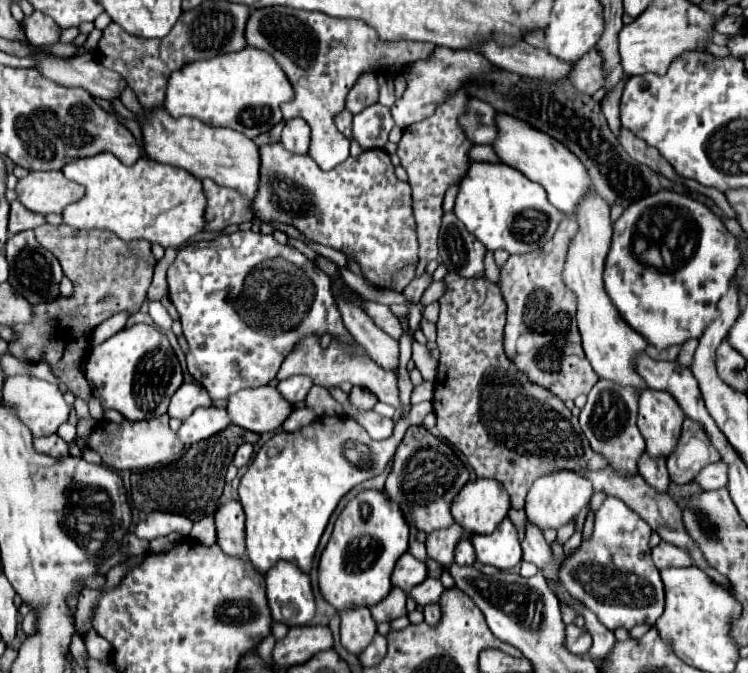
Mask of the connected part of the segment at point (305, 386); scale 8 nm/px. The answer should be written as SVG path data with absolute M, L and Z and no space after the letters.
M294 375L294 377L278 383L280 395L286 397L286 401L290 401L292 405L298 405L300 401L304 401L310 387L312 387L312 381L310 381L310 377L304 377L304 375Z

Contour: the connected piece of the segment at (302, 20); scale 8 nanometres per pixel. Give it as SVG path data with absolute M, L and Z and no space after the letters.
M266 7L266 9L256 9L250 13L248 23L246 23L246 43L250 47L262 49L266 53L270 53L276 63L282 67L282 71L286 73L288 81L294 87L294 99L288 103L282 103L282 115L285 121L300 117L304 119L310 129L312 129L312 143L310 143L310 151L308 155L318 163L320 169L330 171L336 165L340 165L342 161L348 159L348 149L350 149L350 141L338 133L336 125L334 125L334 115L338 115L340 111L344 111L344 101L348 91L352 89L352 85L356 83L356 79L372 69L374 65L378 67L378 73L384 73L384 69L388 65L408 65L414 63L418 59L428 59L430 53L434 51L434 45L430 43L420 43L420 41L390 41L384 43L378 39L376 31L372 27L368 27L364 21L360 19L336 19L324 13L312 13L312 11L298 11L292 7Z

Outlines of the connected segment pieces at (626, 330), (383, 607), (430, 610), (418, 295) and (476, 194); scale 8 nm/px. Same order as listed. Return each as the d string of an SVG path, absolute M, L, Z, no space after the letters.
M598 195L586 197L582 205L576 211L576 221L580 225L576 237L572 239L572 245L568 249L566 269L564 269L564 283L576 293L578 299L578 329L582 333L582 345L584 353L596 371L600 379L614 381L622 387L632 387L636 395L646 391L646 381L638 375L636 359L640 353L644 353L648 341L636 333L626 321L618 315L616 307L610 303L606 291L604 291L604 263L606 255L612 243L612 223L610 223L610 207L606 201Z
M394 587L378 605L372 605L370 611L372 611L372 617L376 623L392 621L396 617L406 615L406 593L398 587Z
M430 603L424 607L424 617L428 625L438 625L440 621L440 605L438 603Z
M422 275L422 277L416 277L402 293L404 293L404 297L406 299L410 299L410 301L414 301L414 303L420 303L420 299L422 299L422 293L426 291L426 287L432 283L432 277L430 275Z
M472 163L466 179L462 179L454 215L466 225L466 229L482 241L488 251L504 249L510 255L532 253L540 249L556 233L564 215L550 205L542 185L530 181L514 167L504 163Z

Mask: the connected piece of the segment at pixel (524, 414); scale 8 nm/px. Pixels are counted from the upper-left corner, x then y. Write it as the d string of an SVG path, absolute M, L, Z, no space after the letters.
M448 273L444 281L448 289L440 299L440 319L436 323L440 365L432 403L440 435L468 457L476 475L502 483L510 493L512 507L522 509L534 479L558 469L570 469L586 477L594 485L594 491L620 497L662 541L686 549L698 569L732 593L728 577L722 577L722 573L704 561L702 549L698 549L684 527L678 503L668 493L658 493L648 487L640 475L618 477L608 463L590 449L578 425L578 417L574 417L556 395L530 383L524 373L514 369L514 363L502 349L506 303L502 301L498 285L488 279L464 279L456 273Z

